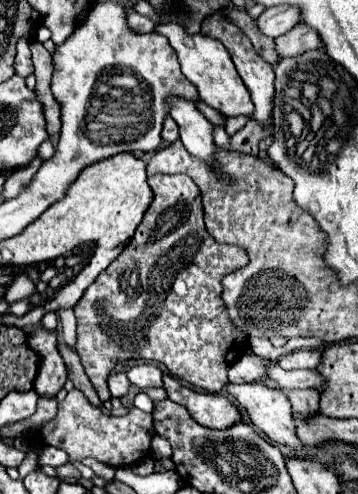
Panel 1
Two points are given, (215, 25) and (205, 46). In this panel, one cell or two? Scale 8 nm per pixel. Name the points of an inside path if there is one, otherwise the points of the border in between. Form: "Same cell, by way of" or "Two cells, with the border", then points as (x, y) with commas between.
Two cells, with the border (201, 31), (202, 34), (220, 40), (224, 44), (226, 50), (230, 53), (231, 59), (234, 61), (240, 78), (242, 78), (245, 84)

